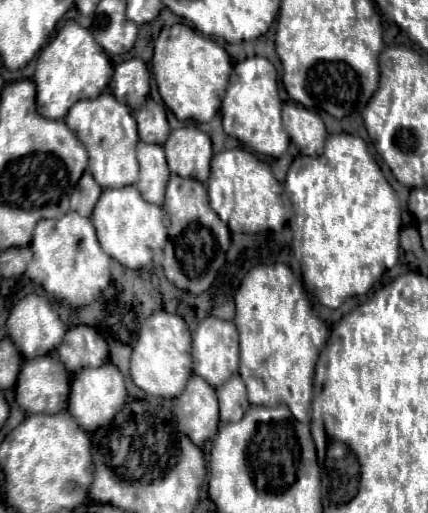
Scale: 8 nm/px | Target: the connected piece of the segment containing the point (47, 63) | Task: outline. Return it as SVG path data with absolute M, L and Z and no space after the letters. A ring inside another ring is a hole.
M65 21L65 25L49 41L49 45L43 47L43 51L39 53L39 59L37 59L37 67L35 67L35 75L33 75L33 81L37 85L37 113L47 119L63 119L73 103L77 103L81 99L99 97L99 93L109 85L109 81L113 77L113 65L111 65L109 57L105 57L101 53L105 53L105 51L95 43L91 29L81 27L77 21Z

